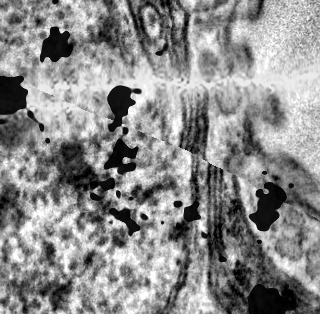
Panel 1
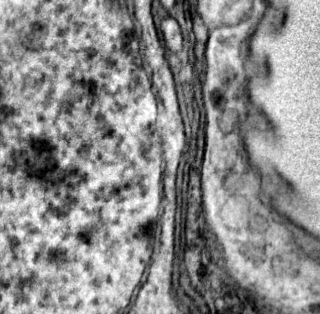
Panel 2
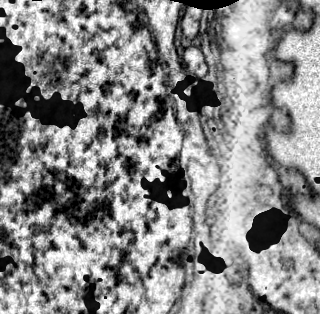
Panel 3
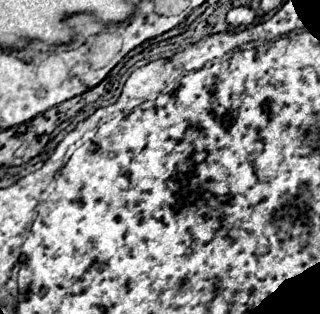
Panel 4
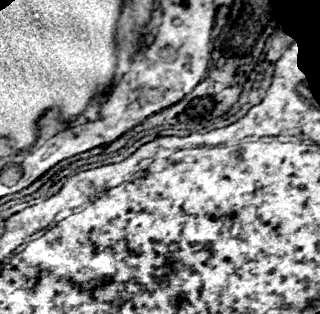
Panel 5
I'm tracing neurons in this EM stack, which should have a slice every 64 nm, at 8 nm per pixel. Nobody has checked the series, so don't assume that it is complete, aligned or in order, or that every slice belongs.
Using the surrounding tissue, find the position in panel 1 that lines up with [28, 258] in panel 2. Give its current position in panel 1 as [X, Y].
[65, 265]

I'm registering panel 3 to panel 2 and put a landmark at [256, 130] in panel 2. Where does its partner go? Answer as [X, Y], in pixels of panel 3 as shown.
[285, 141]

